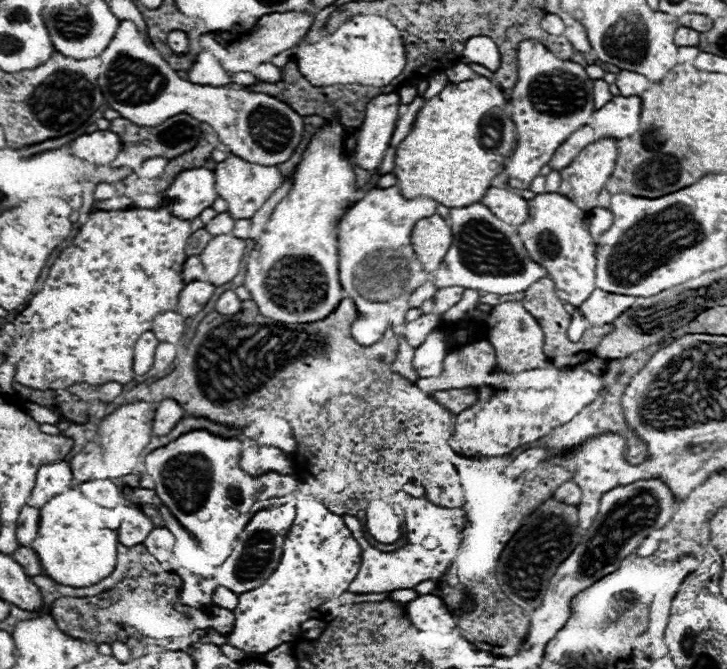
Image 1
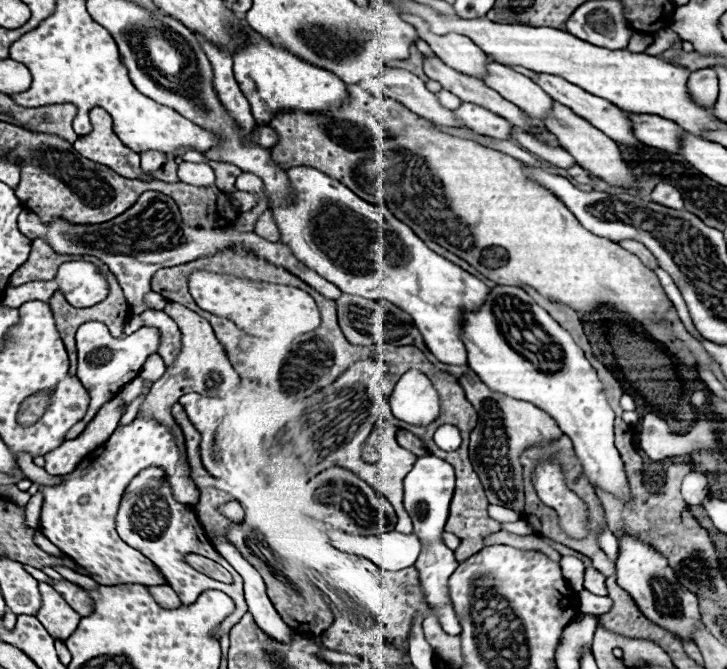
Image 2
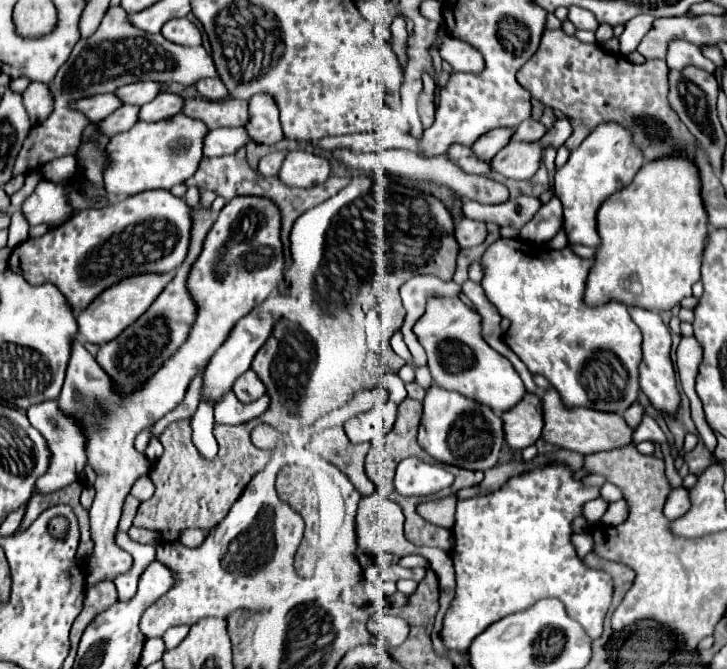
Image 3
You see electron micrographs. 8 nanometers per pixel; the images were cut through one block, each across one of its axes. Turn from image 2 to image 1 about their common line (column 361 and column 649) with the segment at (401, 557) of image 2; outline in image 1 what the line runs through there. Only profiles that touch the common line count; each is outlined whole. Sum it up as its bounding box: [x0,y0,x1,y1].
[636,536,658,558]

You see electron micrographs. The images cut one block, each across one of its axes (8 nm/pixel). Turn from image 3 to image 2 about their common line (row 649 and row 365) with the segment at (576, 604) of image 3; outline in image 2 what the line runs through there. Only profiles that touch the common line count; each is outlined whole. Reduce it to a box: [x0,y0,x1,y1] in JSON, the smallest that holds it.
[272,168,490,366]

